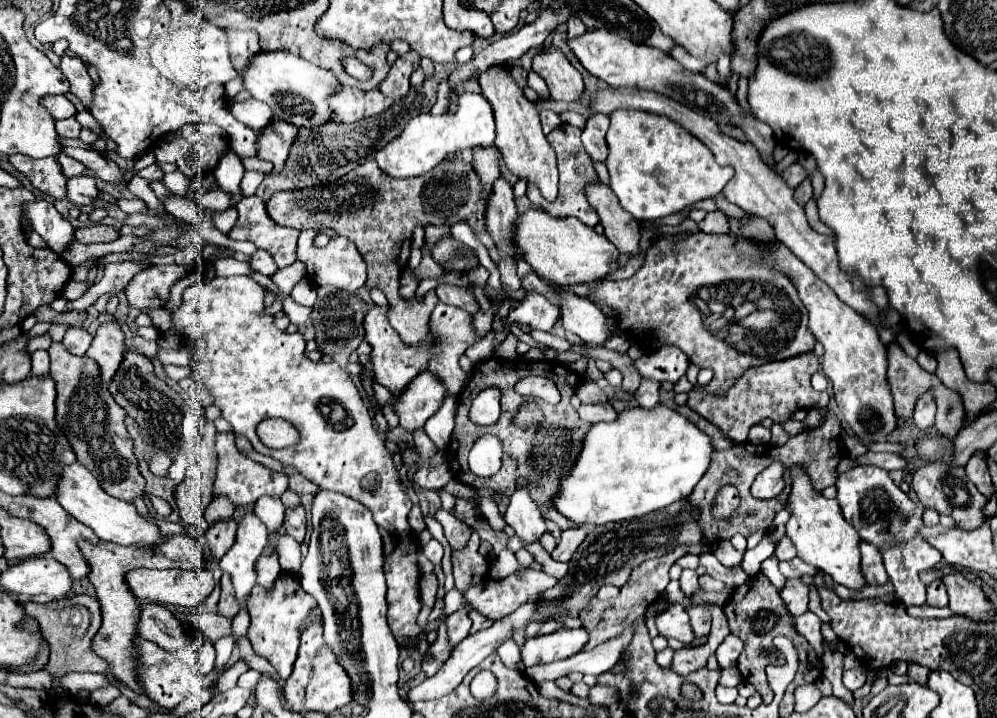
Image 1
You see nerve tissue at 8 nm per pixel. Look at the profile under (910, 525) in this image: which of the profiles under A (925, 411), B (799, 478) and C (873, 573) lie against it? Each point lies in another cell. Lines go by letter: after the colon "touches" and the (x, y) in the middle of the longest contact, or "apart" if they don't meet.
A: apart
B: touches (846, 519)
C: touches (871, 542)

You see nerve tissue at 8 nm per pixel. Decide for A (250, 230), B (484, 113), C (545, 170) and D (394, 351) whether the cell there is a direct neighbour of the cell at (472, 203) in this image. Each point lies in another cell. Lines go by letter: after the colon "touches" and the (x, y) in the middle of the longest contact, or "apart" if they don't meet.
A: touches (279, 223)
B: touches (405, 177)
C: apart
D: touches (400, 336)

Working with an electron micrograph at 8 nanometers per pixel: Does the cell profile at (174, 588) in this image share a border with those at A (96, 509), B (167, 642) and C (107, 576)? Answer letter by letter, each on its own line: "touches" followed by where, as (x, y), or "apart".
A: apart
B: touches (152, 602)
C: touches (151, 568)

